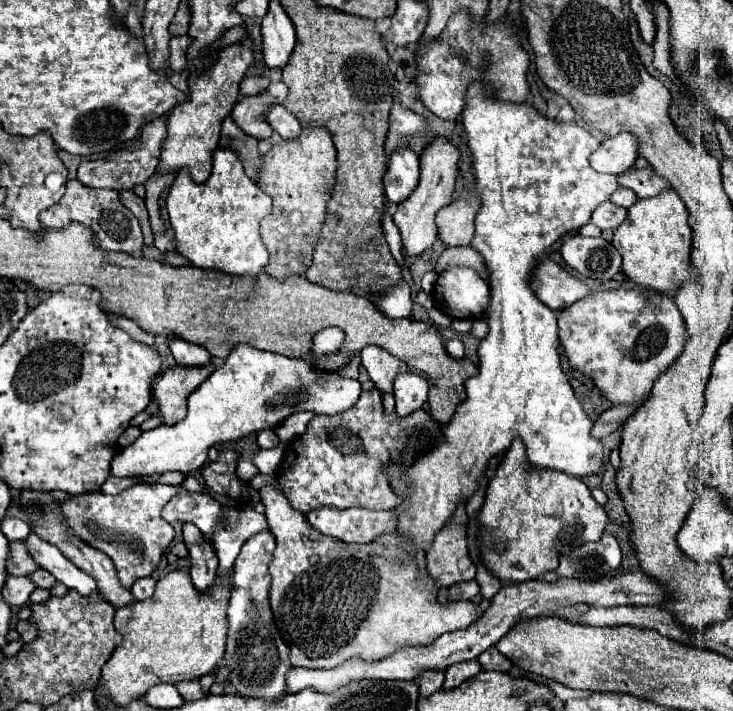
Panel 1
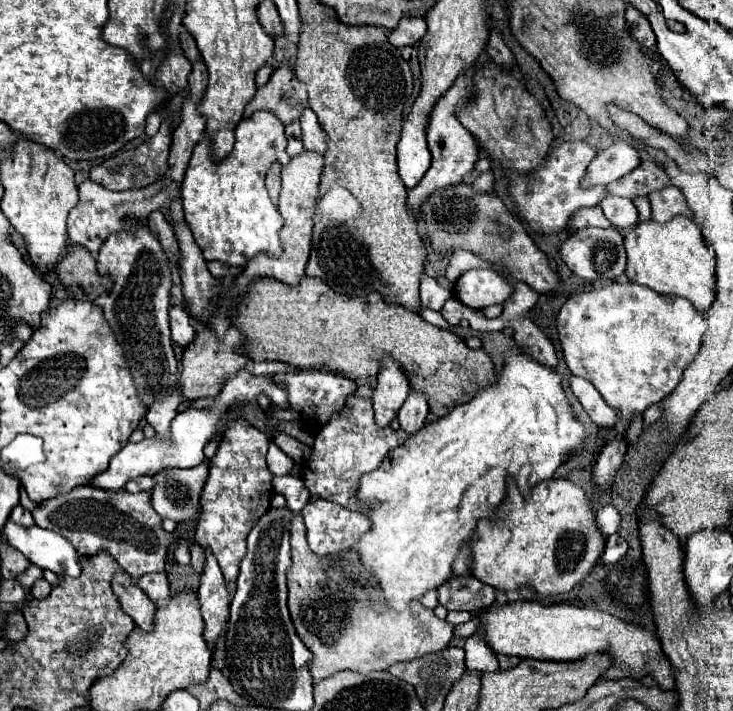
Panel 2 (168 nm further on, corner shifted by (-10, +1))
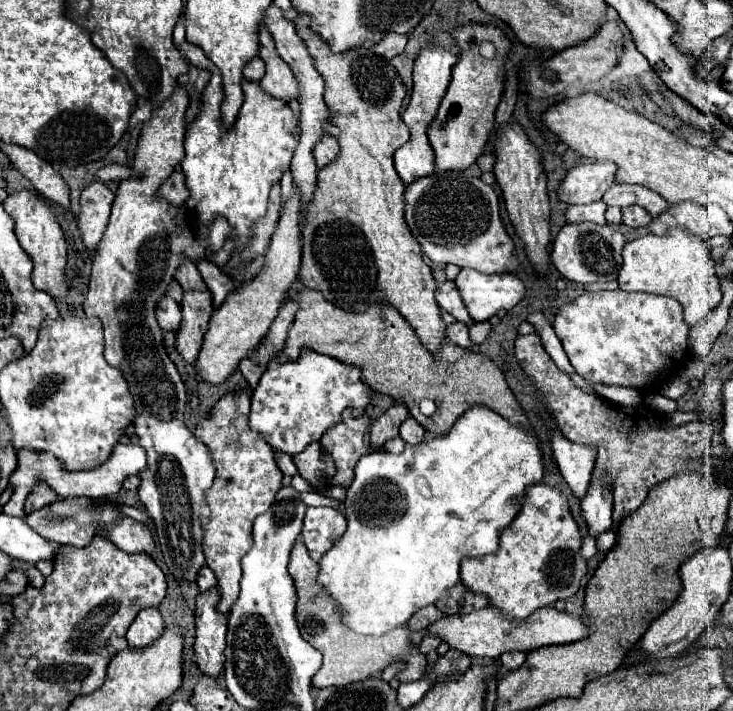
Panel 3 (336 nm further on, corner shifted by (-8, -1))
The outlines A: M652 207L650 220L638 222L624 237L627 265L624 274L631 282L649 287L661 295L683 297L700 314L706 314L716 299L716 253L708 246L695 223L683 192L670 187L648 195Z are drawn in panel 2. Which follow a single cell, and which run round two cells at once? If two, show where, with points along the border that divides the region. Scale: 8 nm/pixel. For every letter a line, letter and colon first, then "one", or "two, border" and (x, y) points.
A: two, border (650, 220), (662, 223), (677, 215), (688, 216), (693, 220)

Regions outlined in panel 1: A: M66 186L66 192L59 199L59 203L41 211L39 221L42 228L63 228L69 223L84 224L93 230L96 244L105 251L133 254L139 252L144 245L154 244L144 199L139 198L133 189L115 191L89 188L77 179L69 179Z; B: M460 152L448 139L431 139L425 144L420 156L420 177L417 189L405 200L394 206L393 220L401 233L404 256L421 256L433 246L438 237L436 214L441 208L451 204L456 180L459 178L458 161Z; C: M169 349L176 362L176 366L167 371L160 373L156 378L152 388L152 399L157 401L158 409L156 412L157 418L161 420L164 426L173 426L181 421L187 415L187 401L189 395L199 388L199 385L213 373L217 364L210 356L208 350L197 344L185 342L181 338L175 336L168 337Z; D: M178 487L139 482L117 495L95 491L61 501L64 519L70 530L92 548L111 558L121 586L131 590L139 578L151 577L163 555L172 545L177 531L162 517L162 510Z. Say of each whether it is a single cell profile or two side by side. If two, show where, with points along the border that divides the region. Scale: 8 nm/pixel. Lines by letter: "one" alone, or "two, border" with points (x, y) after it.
A: two, border (118, 191), (118, 199), (138, 221), (144, 244)
B: one
C: two, border (213, 363), (191, 367), (177, 365)
D: one

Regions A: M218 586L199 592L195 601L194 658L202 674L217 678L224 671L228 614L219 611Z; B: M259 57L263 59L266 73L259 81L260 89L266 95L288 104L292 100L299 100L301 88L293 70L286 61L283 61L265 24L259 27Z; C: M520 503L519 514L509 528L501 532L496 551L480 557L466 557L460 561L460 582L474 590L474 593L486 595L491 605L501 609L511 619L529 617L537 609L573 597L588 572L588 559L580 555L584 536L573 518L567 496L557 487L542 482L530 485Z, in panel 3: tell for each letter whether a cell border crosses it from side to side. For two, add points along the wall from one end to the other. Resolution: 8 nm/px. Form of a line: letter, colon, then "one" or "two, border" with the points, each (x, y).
A: one
B: one
C: one

